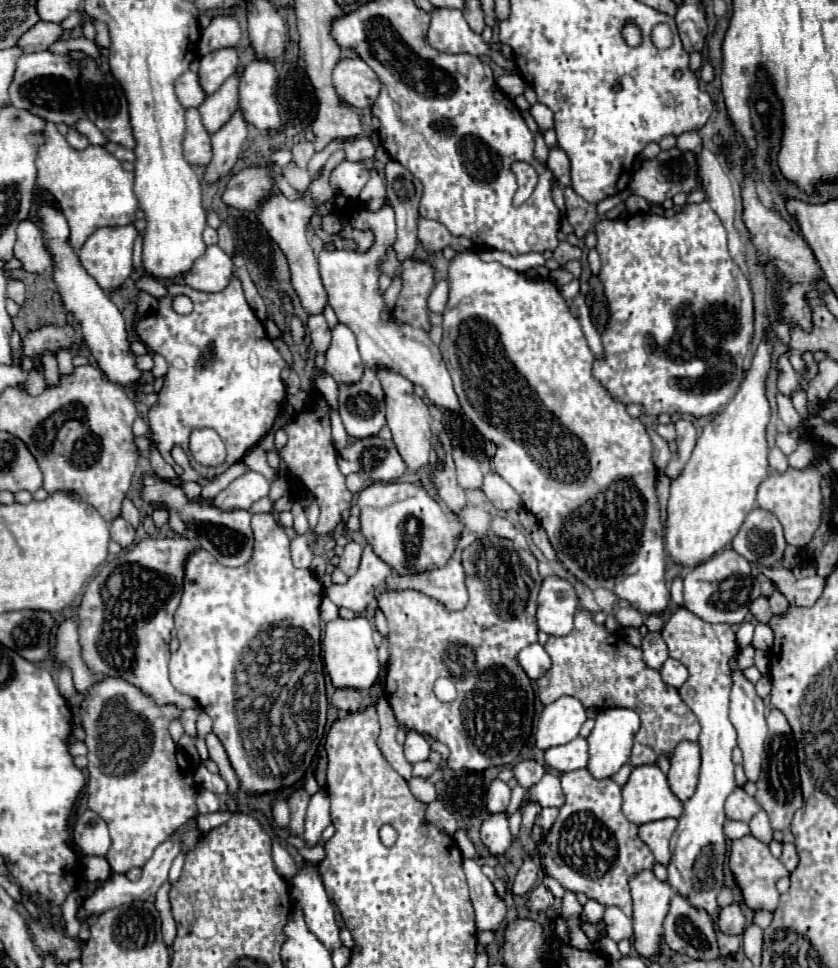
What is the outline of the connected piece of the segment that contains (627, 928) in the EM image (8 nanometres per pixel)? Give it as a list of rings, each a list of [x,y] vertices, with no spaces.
[[[607,907],[605,909],[605,933],[613,939],[613,941],[621,941],[621,939],[631,939],[633,935],[633,927],[631,927],[631,919],[625,917],[625,913],[617,907]]]

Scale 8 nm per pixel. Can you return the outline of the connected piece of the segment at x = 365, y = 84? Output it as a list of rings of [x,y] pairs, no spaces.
[[[359,57],[341,59],[333,69],[333,87],[341,101],[351,107],[371,107],[379,95],[381,81]]]

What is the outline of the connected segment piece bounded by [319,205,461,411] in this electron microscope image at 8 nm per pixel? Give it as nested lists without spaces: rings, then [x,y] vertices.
[[[385,205],[381,211],[367,211],[356,209],[350,216],[350,225],[358,229],[364,226],[375,235],[375,243],[365,253],[351,253],[351,251],[321,251],[319,253],[319,273],[323,279],[323,287],[329,295],[329,305],[333,307],[339,323],[349,325],[349,329],[357,337],[357,345],[361,351],[361,359],[367,369],[375,373],[381,369],[391,369],[411,383],[421,385],[425,389],[427,399],[449,411],[461,411],[457,393],[453,389],[451,375],[445,367],[439,347],[429,339],[429,335],[421,329],[409,325],[397,325],[393,319],[389,323],[381,323],[383,311],[383,297],[379,293],[379,261],[383,259],[387,247],[395,243],[395,213],[391,205]]]

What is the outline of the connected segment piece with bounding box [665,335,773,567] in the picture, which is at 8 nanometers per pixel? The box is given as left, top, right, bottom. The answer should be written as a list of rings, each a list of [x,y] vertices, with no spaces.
[[[765,335],[737,395],[711,423],[705,425],[683,473],[671,481],[665,549],[673,561],[681,565],[695,567],[695,563],[699,565],[725,549],[737,535],[747,513],[757,507],[757,487],[769,477],[769,445],[765,431],[771,419],[771,407],[765,385],[771,369],[771,355],[773,343],[771,337]]]

